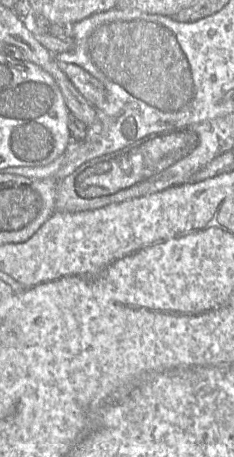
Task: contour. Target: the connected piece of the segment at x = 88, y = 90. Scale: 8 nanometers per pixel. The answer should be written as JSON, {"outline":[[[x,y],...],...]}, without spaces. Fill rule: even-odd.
{"outline":[[[65,64],[62,70],[80,94],[96,109],[106,101],[106,90],[102,82],[92,76],[82,67],[75,64]]]}

